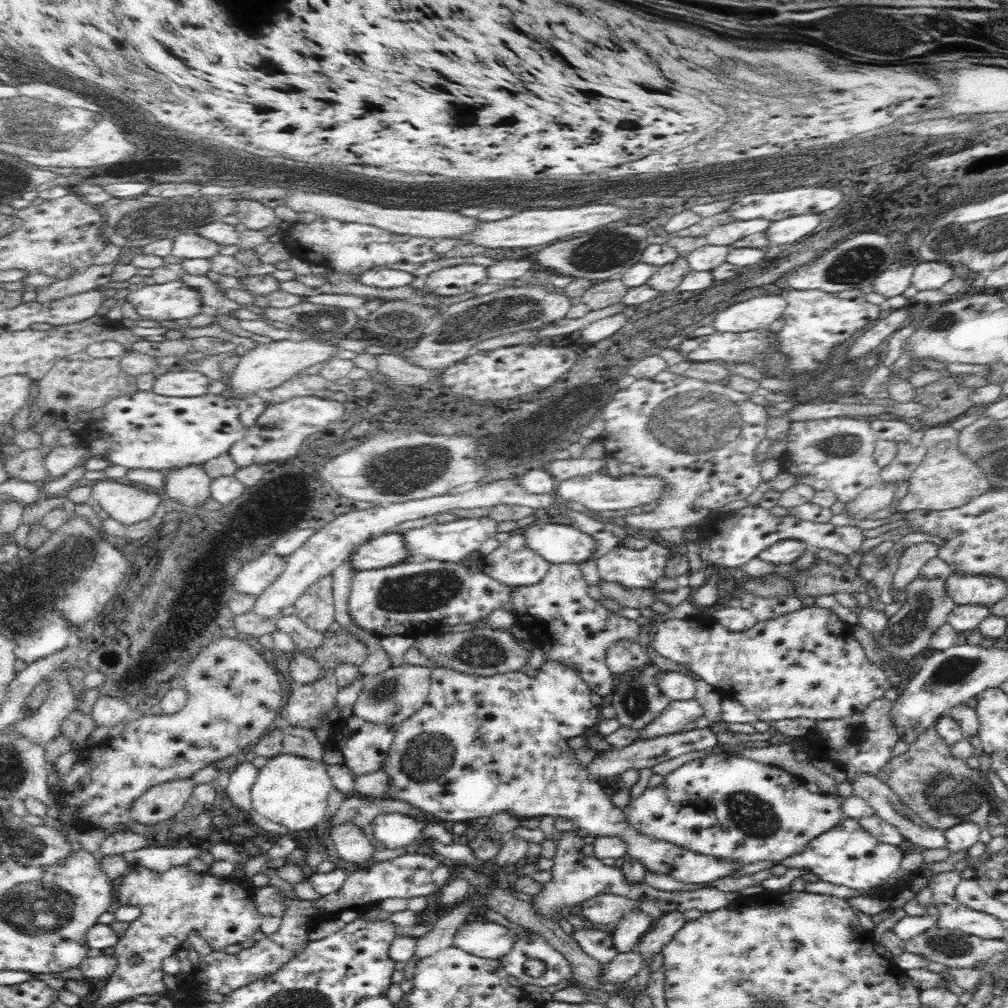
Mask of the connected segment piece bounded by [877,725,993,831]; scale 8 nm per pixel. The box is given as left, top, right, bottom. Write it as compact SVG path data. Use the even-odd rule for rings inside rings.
M936 725L921 735L917 742L910 745L906 754L893 757L877 774L908 809L920 815L936 830L945 831L962 822L974 822L981 829L988 827L992 815L990 796L992 789L986 776L955 758L949 746L938 735Z

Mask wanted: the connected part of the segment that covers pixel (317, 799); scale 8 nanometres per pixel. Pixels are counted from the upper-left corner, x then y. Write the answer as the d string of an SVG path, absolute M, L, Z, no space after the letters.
M282 753L272 757L266 766L259 769L252 786L251 805L264 818L284 825L290 832L315 828L324 819L328 796L334 788L325 765L322 761L312 761L292 754Z

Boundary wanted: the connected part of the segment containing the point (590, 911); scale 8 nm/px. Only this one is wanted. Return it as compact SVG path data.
M597 894L586 899L580 906L580 913L591 922L599 922L607 926L616 925L628 911L635 909L632 899L616 894Z

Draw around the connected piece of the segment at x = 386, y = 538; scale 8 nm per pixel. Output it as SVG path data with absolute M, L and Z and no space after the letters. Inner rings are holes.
M388 532L354 547L348 561L354 570L362 571L394 566L408 558L401 534Z

